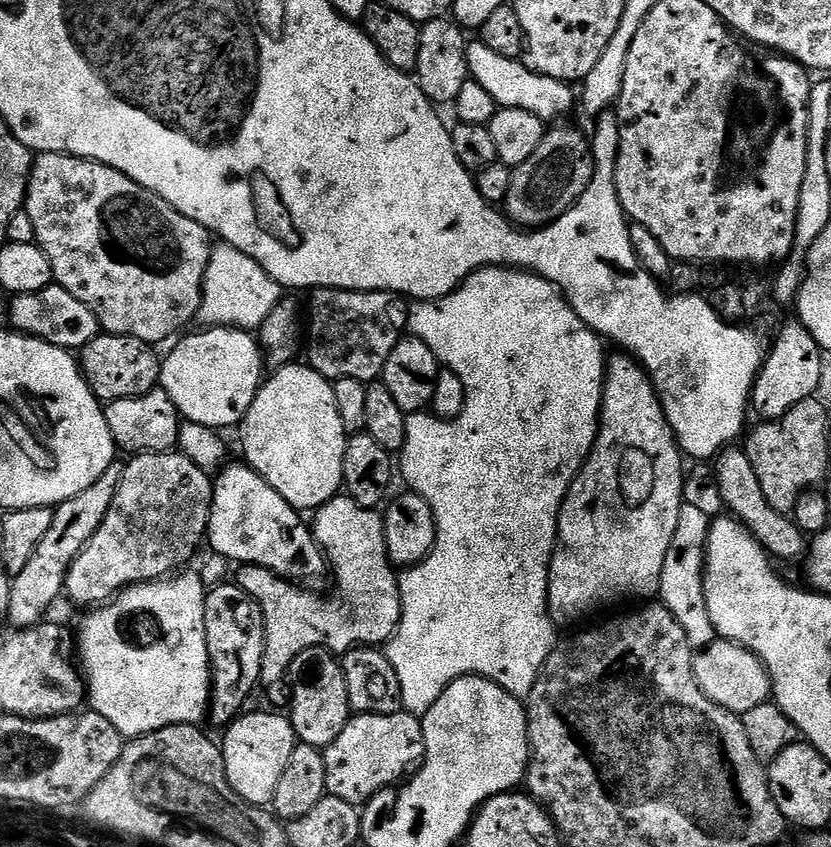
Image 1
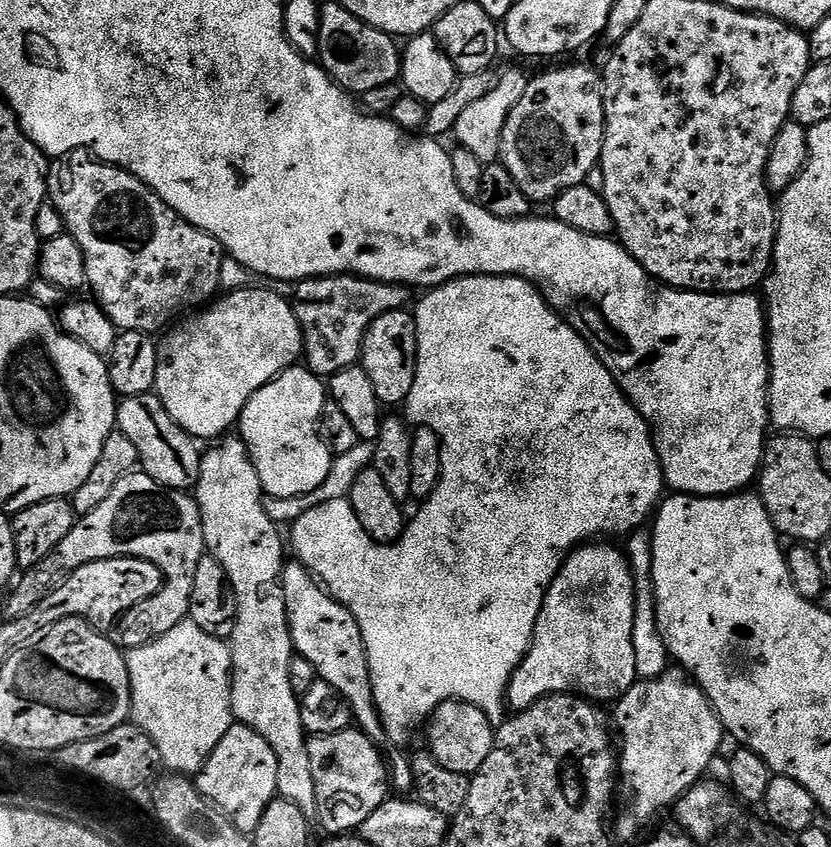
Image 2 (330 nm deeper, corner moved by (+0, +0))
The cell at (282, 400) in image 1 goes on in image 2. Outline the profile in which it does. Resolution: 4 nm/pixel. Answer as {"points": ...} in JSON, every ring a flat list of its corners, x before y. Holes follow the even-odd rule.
{"points":[[304,366,287,368,246,402,238,421,238,436,248,448,260,485,271,499,308,495,330,474,334,453,325,446,318,427,325,403,325,381]]}

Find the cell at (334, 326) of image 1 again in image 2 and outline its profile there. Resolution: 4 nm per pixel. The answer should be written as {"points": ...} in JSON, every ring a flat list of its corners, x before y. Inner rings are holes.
{"points":[[341,274,339,276,313,276,311,280,302,280,295,285,296,288,296,300,294,299,294,307,296,310,296,317,300,323,300,329,304,335,304,351,303,355,308,356,306,361,307,367,311,371,315,372,317,376,321,378,331,378,336,372,341,372,347,368,353,367,359,361,360,352,364,349,364,339,366,334,370,330,370,326,378,319,382,314,387,312,395,312,397,310,404,310,409,307,408,305,408,292,409,289,402,284,387,284,381,280,368,280,364,276,353,276,351,274]]}

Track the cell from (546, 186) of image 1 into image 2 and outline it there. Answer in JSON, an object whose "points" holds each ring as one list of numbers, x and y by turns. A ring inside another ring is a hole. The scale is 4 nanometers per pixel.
{"points":[[568,64,565,68,552,68,541,76,533,75,526,86,526,94,518,106,510,110,506,126,502,130,500,160,506,170,522,186,522,194,533,202,555,201,558,194,570,190,570,186,585,183,587,174,599,165,604,145,604,81,601,73,584,64]]}

